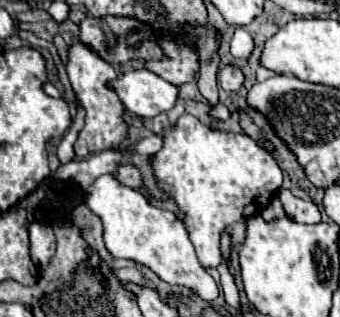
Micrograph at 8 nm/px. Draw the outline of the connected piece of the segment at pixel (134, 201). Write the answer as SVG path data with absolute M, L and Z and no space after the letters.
M101 175L87 189L87 205L95 215L103 219L105 245L113 257L133 259L141 265L147 265L165 283L185 287L203 301L215 301L219 297L215 279L199 265L195 249L187 239L187 231L173 211L151 205L145 195L121 185L115 175Z

